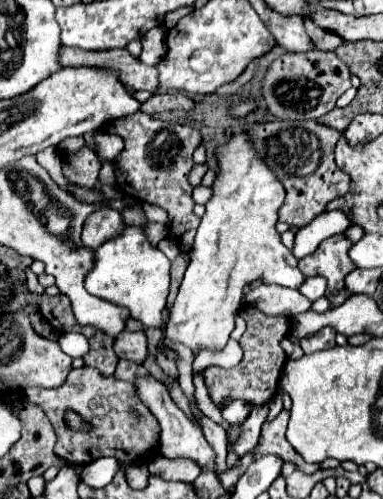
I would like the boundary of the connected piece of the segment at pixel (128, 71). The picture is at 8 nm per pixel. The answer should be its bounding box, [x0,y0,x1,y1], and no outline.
[61,49,157,91]

